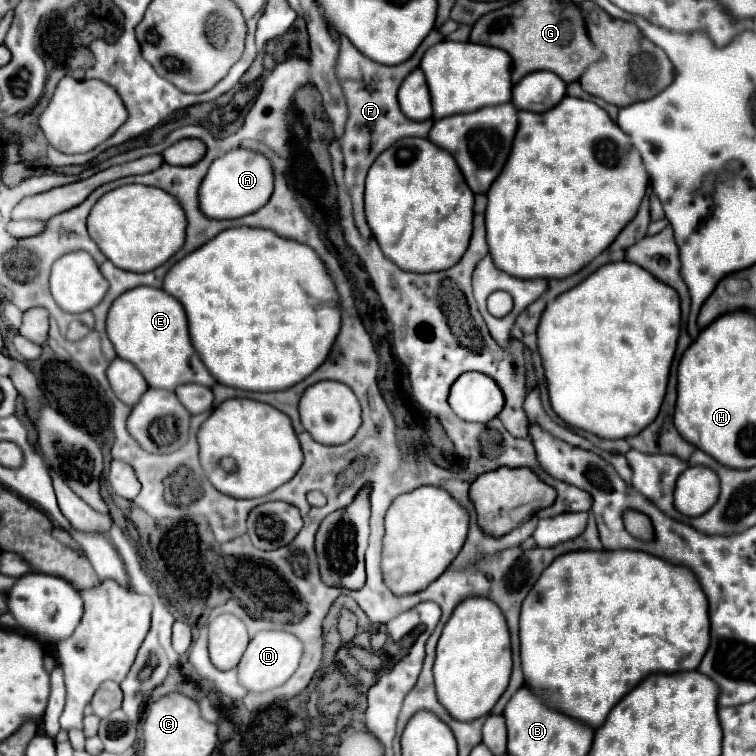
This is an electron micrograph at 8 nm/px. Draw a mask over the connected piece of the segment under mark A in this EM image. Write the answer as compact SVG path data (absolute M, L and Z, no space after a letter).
M235 148L225 156L217 158L209 166L203 184L199 186L199 210L211 220L239 218L259 210L269 200L271 192L273 192L273 170L269 160L257 152Z

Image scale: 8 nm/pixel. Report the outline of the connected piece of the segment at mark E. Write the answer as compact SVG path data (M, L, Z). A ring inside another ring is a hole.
M139 286L131 292L123 292L109 308L107 336L117 356L135 364L149 388L175 390L179 384L203 384L211 388L215 384L215 378L207 372L189 342L183 306L159 288Z

